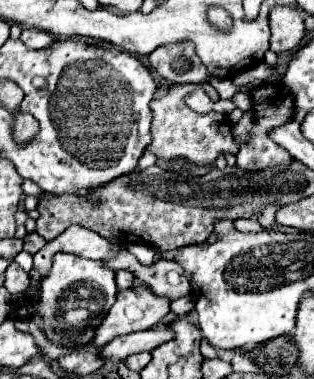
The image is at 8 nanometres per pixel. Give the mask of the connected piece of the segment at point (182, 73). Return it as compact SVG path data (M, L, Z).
M190 40L156 48L148 58L150 58L150 68L170 82L180 82L180 84L208 82L210 74L204 68L202 60L198 58L196 48Z

